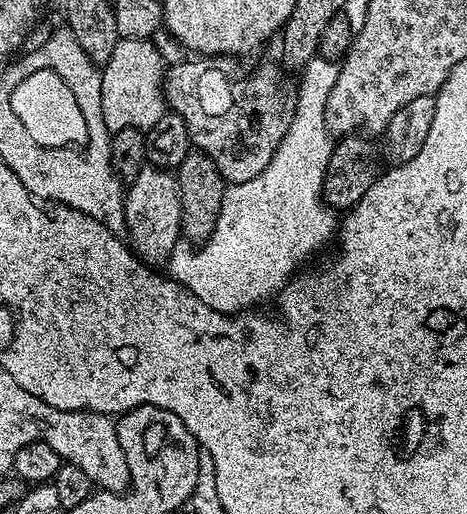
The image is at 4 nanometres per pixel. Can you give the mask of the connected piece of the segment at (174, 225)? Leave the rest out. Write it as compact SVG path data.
M146 164L126 186L123 198L125 233L129 244L140 261L152 266L162 266L171 257L175 246L180 244L181 195L175 181L175 173Z

